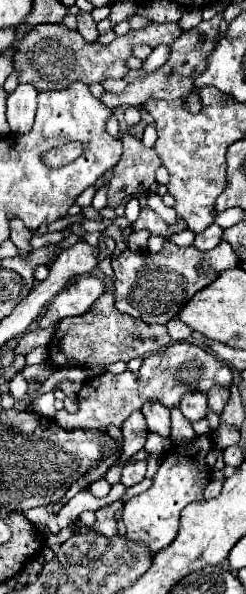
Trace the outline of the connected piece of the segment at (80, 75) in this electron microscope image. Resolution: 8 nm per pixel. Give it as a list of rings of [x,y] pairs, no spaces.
[[[150,22],[142,30],[128,32],[124,36],[116,36],[110,44],[86,42],[76,30],[68,30],[62,24],[40,24],[24,34],[16,44],[16,72],[20,72],[20,82],[34,84],[40,92],[42,90],[58,90],[70,86],[72,82],[102,82],[106,78],[122,78],[128,68],[124,60],[132,56],[134,44],[148,44],[151,48],[158,45],[170,45],[174,38],[182,36],[182,28],[178,24],[158,24]]]

